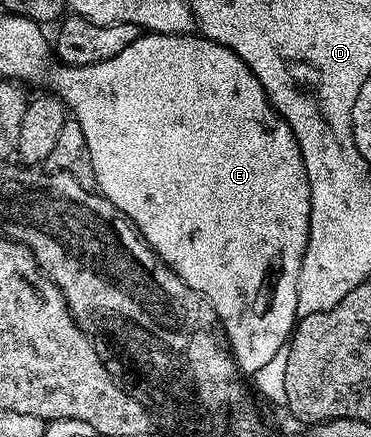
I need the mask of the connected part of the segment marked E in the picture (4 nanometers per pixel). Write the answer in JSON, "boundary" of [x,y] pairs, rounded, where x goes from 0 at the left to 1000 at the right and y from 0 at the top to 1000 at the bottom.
{"boundary":[[[383,76],[332,121],[310,121],[310,130],[288,130],[288,140],[267,140],[221,153],[154,149],[132,190],[151,208],[167,236],[191,256],[194,270],[213,277],[224,295],[224,314],[235,314],[235,341],[245,341],[245,378],[256,378],[261,407],[259,435],[299,460],[348,499],[350,510],[380,531],[402,568],[429,586],[461,618],[515,661],[536,668],[580,707],[593,755],[617,780],[617,801],[631,824],[663,860],[677,863],[709,835],[722,835],[741,808],[771,801],[782,769],[801,739],[801,645],[806,616],[833,558],[833,499],[838,497],[838,432],[827,414],[827,387],[817,378],[817,359],[806,350],[806,332],[795,323],[795,304],[784,304],[784,286],[730,240],[709,195],[687,176],[687,167],[660,146],[620,108],[582,98],[531,76],[504,80],[426,80]]]}

